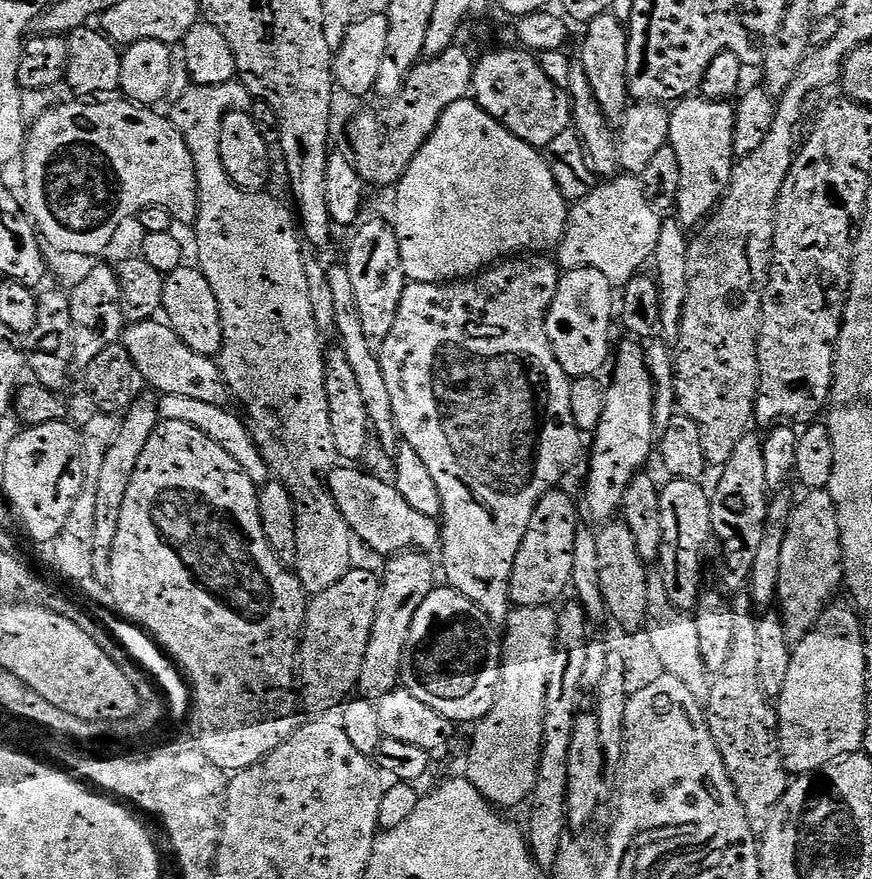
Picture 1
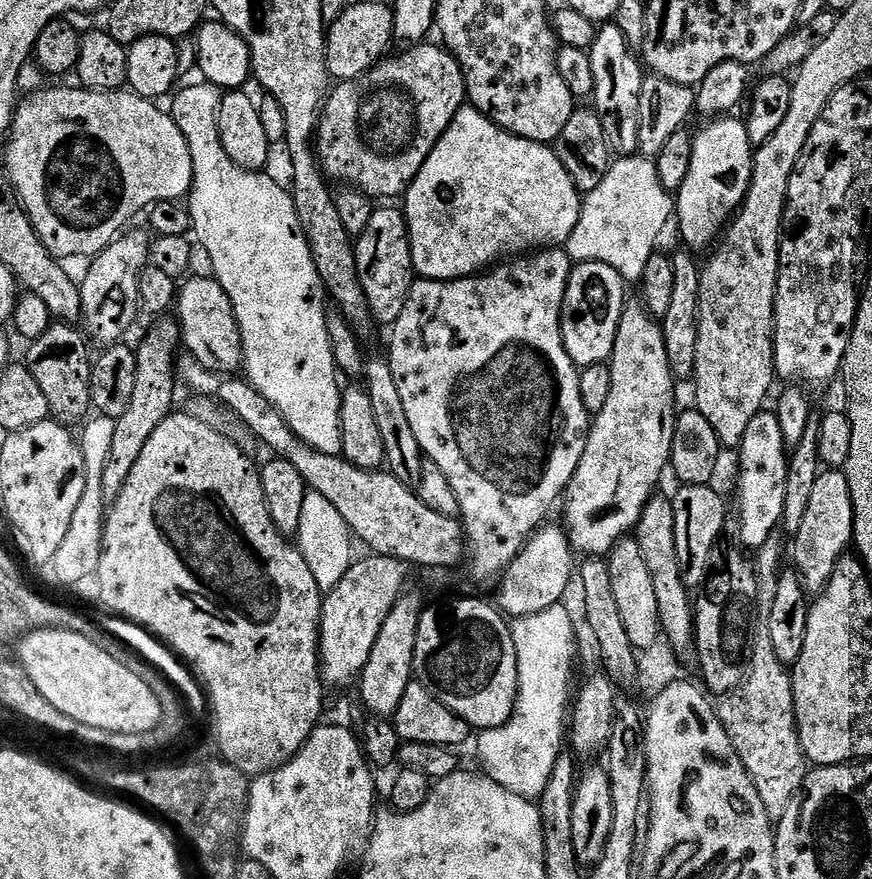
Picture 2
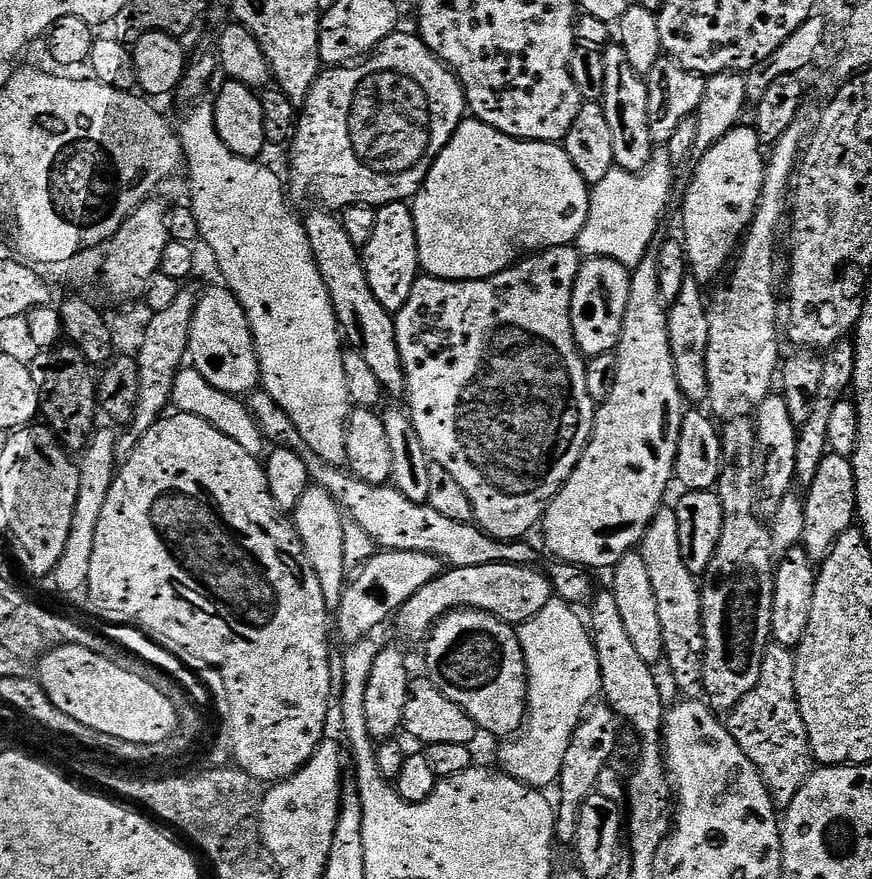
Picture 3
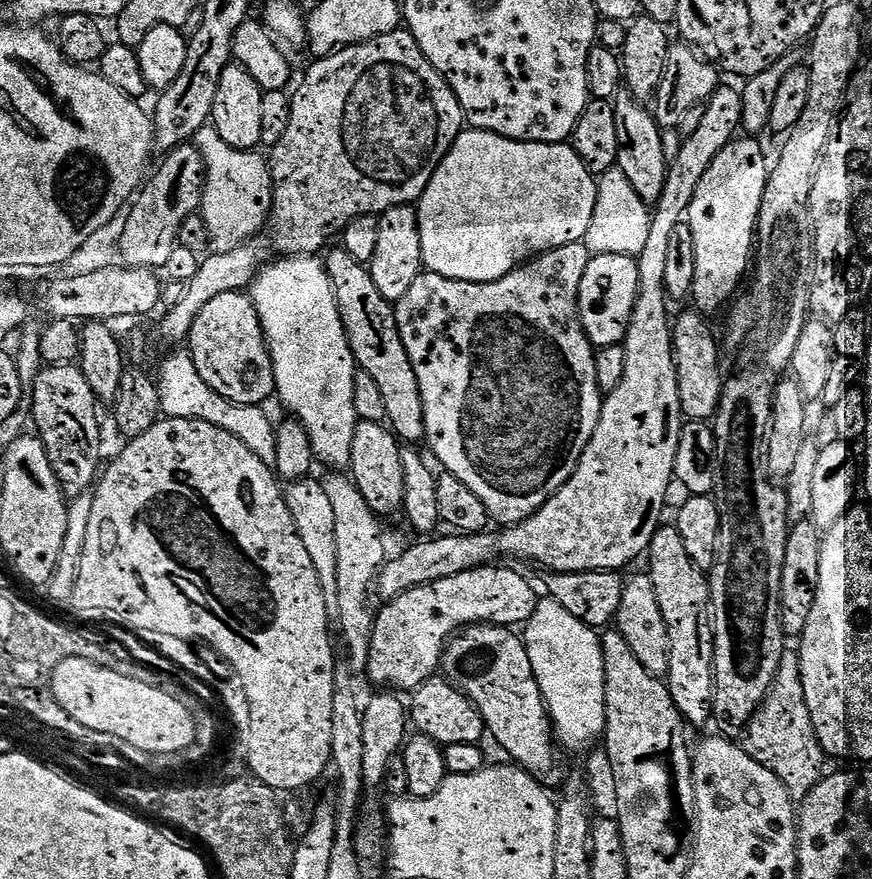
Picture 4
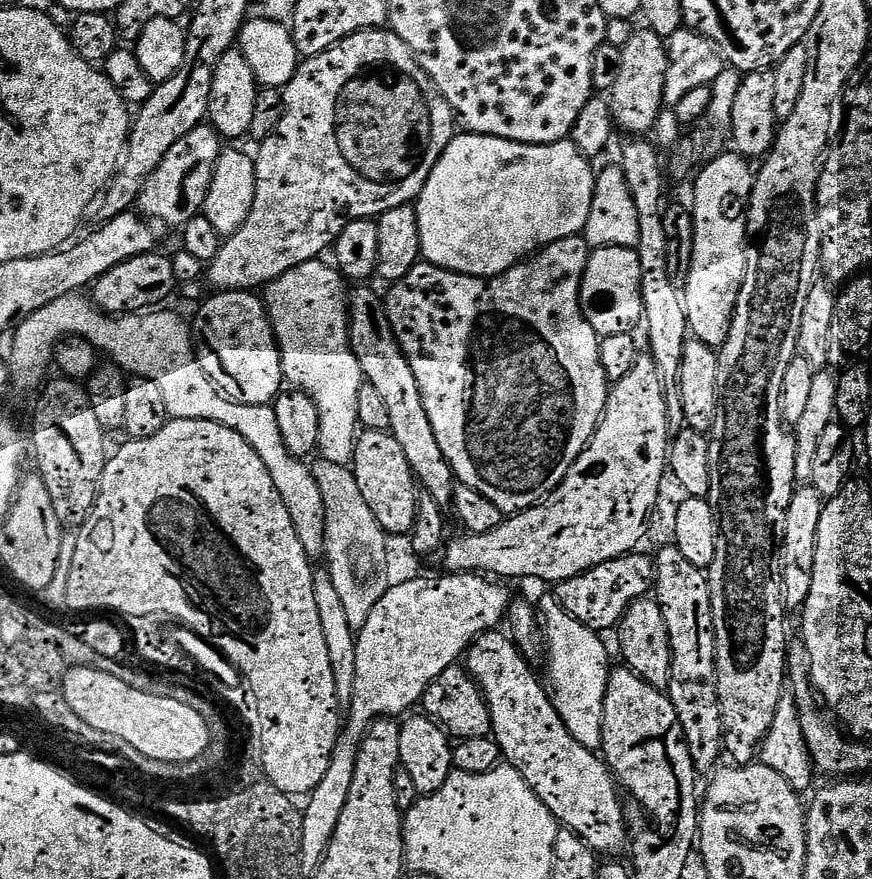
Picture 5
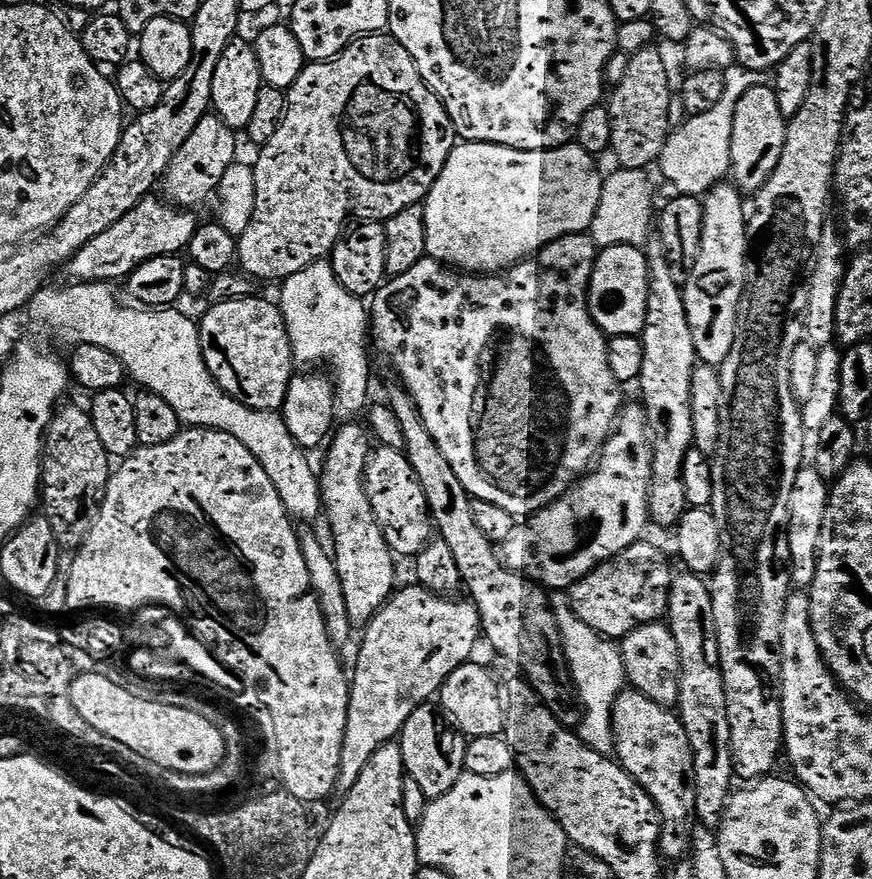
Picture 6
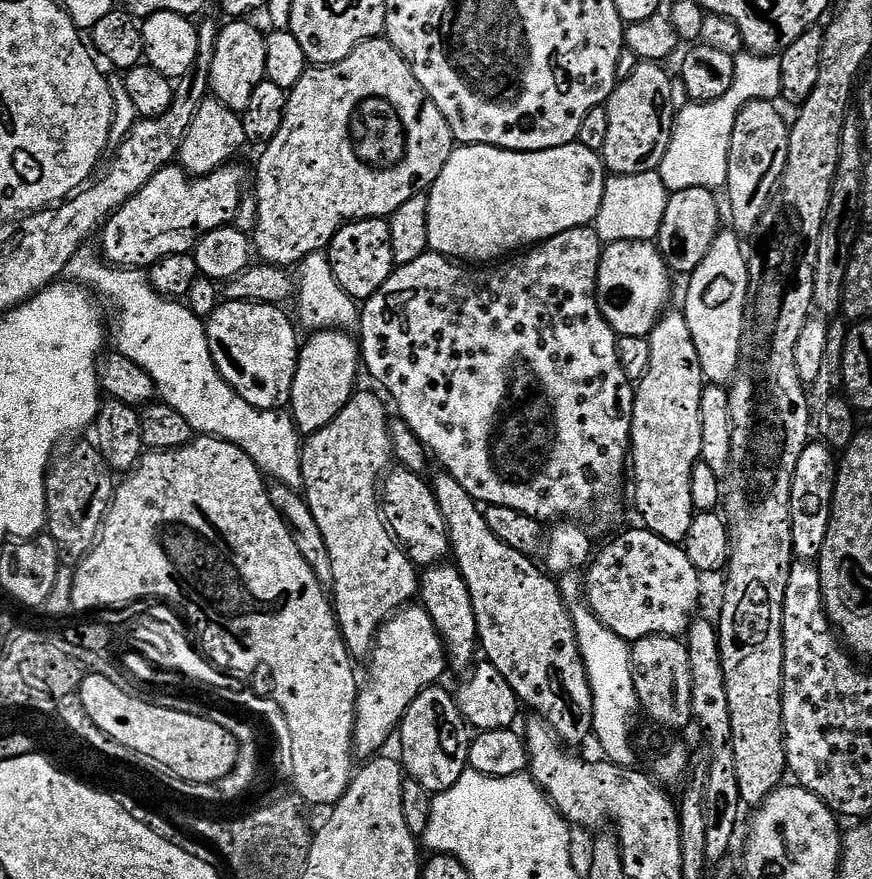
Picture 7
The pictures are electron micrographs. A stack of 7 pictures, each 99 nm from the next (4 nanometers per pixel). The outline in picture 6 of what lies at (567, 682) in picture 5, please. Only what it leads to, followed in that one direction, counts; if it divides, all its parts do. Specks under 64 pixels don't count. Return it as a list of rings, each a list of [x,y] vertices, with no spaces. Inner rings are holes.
[[[567,591],[551,593],[550,607],[556,615],[556,625],[560,631],[560,644],[564,647],[564,657],[568,672],[572,675],[572,687],[576,689],[582,709],[582,719],[578,725],[578,735],[584,745],[603,756],[612,756],[616,751],[616,735],[612,729],[614,702],[626,688],[624,663],[619,647],[607,636],[600,636],[578,614],[574,614]]]

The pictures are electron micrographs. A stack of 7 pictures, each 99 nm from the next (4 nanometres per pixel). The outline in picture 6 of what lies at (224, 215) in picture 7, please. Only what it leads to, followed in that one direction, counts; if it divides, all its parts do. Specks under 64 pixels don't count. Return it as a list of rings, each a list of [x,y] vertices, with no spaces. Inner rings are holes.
[[[145,198],[130,210],[110,230],[102,230],[98,238],[86,242],[82,250],[73,254],[72,259],[66,265],[66,271],[72,275],[76,282],[109,282],[123,281],[142,263],[155,256],[174,256],[183,253],[192,241],[198,227],[193,213],[181,210],[167,199],[152,200]]]

